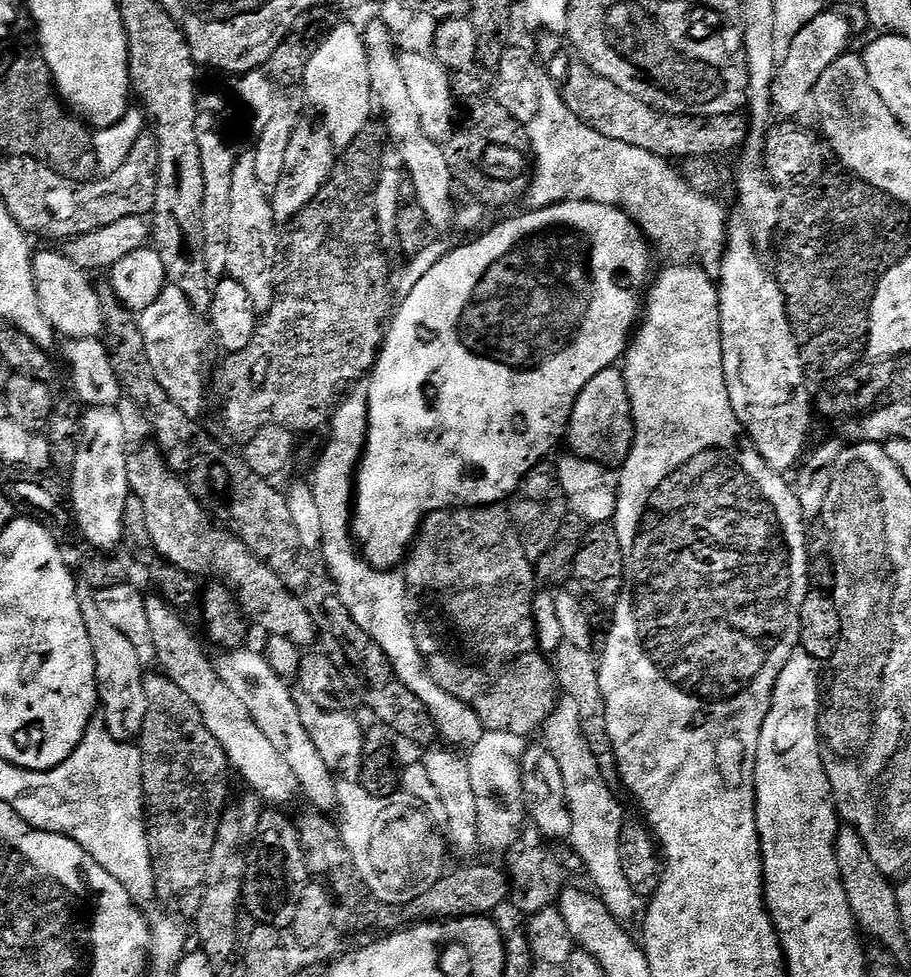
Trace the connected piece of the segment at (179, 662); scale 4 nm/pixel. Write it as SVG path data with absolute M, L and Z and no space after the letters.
M159 595L147 597L146 618L150 620L152 645L156 651L155 659L160 660L159 667L180 687L182 694L186 694L186 698L198 706L202 722L206 722L206 730L210 730L210 734L222 742L222 750L226 750L226 758L235 775L237 772L265 805L288 806L284 804L301 795L300 783L298 778L294 778L294 770L290 770L290 762L286 762L286 758L274 750L266 734L258 730L258 722L250 718L246 706L242 706L242 702L230 694L230 688L226 682L222 682L222 678L218 678L213 663L204 657L180 616L183 615L160 599Z

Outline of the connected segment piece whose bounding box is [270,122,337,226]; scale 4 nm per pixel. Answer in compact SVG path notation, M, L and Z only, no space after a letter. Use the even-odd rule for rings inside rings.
M300 122L293 130L293 136L286 151L285 169L282 170L281 180L270 192L273 218L277 225L287 225L296 219L296 215L307 204L314 202L322 186L329 183L332 169L336 166L337 157L334 155L332 139L328 137L327 132L319 127L316 128Z

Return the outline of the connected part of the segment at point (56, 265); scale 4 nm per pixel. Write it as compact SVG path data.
M63 251L40 252L32 257L32 273L36 283L36 302L42 314L52 324L57 333L60 332L68 340L96 338L104 331L102 306L97 287L92 286L89 273L70 262Z

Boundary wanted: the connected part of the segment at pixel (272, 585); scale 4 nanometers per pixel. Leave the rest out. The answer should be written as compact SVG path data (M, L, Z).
M127 398L121 399L118 411L125 427L126 473L131 495L142 502L146 512L146 530L155 555L178 566L193 578L213 573L238 589L240 607L245 617L267 634L292 640L298 646L317 643L318 633L306 606L290 594L280 578L262 562L245 544L223 527L212 526L212 520L204 513L201 501L190 491L187 484L172 472L166 457L160 452L146 422L142 410Z

